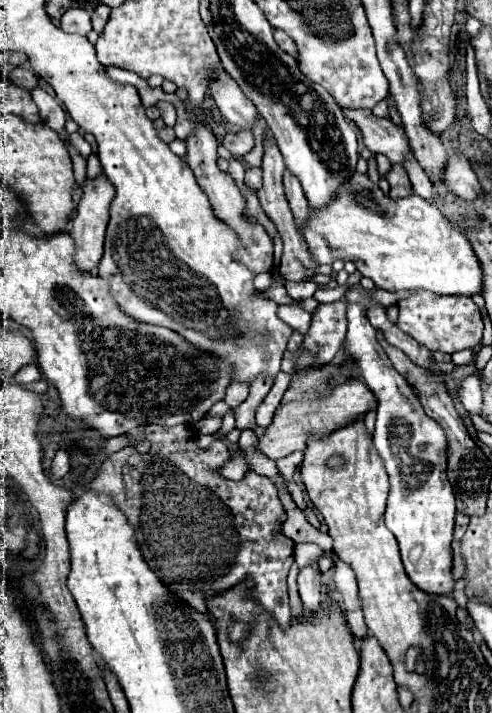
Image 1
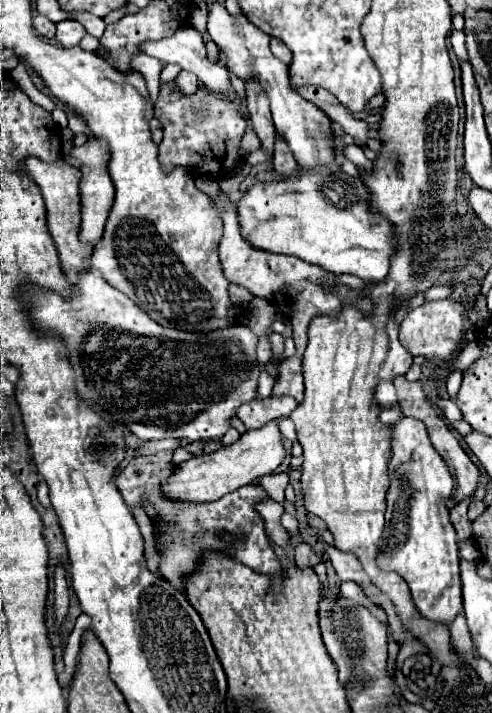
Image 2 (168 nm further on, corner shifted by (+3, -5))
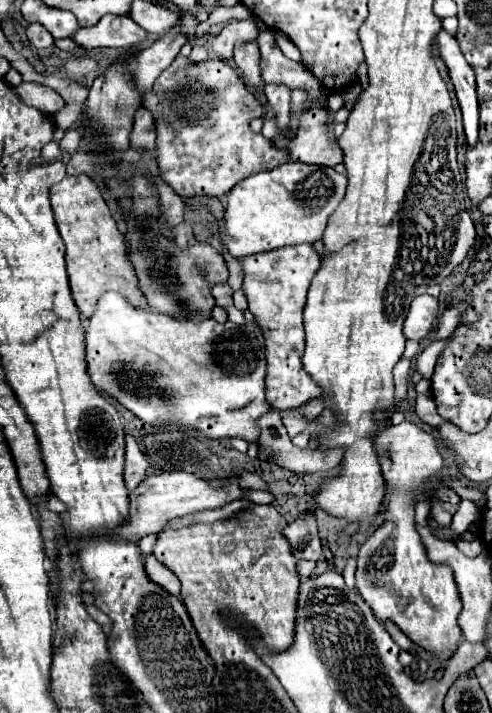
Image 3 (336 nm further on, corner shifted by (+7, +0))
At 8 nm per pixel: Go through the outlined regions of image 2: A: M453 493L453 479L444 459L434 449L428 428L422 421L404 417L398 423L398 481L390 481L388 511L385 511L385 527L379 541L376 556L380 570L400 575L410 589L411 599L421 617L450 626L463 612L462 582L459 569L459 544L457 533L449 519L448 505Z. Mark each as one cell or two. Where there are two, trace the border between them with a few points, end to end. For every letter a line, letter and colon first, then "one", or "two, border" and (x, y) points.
A: one

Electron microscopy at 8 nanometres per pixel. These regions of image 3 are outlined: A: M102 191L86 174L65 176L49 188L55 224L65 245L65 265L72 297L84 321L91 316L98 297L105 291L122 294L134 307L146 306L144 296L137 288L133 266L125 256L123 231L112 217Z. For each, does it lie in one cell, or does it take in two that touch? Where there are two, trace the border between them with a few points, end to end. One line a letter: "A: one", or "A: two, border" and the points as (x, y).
A: one

